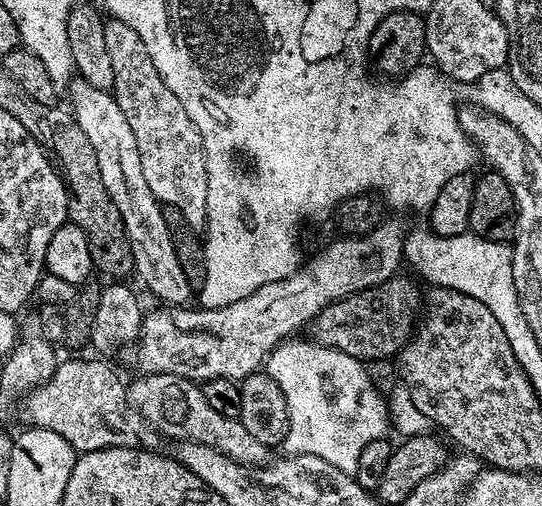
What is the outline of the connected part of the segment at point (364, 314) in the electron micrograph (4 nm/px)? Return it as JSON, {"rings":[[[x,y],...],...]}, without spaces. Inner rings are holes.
{"rings":[[[393,275],[377,286],[354,292],[328,308],[322,308],[313,320],[314,343],[322,344],[324,348],[336,348],[360,362],[398,357],[421,316],[421,292],[419,296],[418,286],[403,275]]]}

